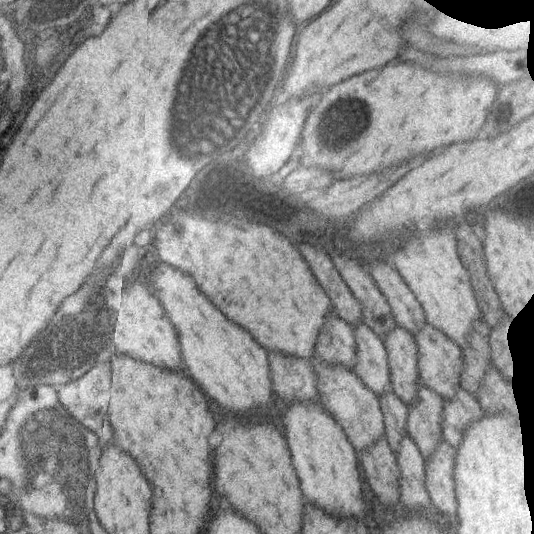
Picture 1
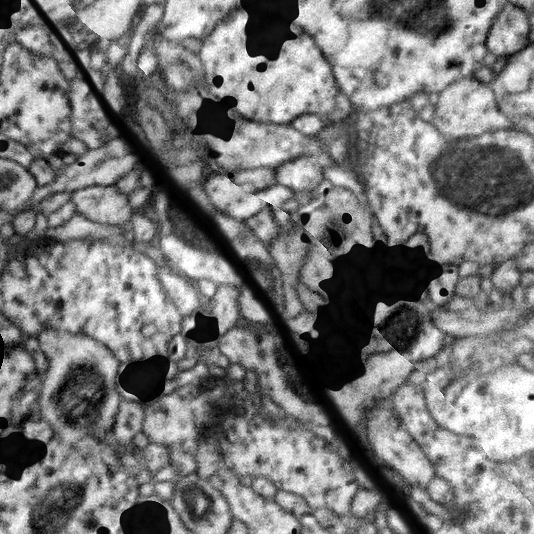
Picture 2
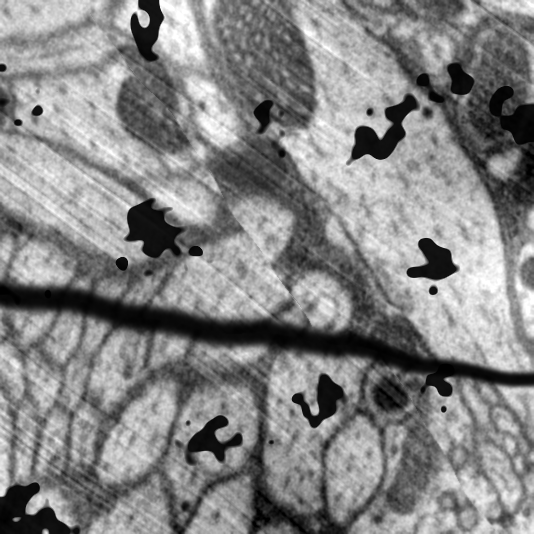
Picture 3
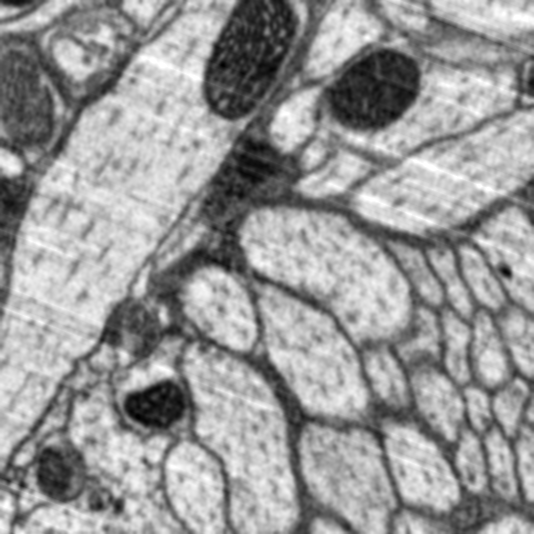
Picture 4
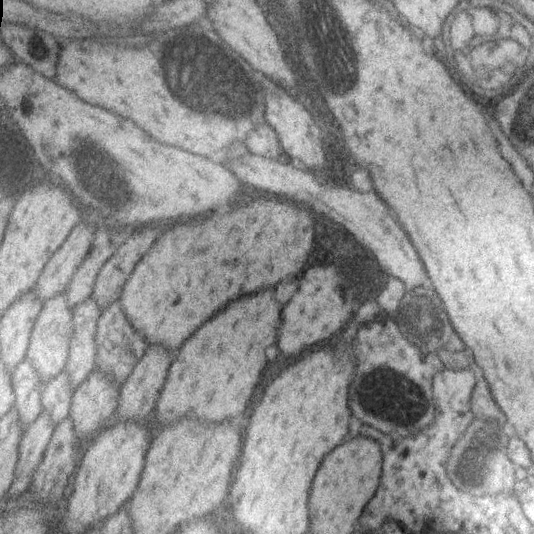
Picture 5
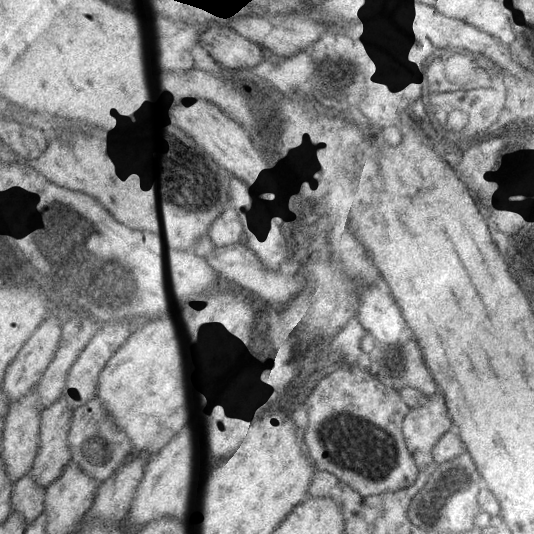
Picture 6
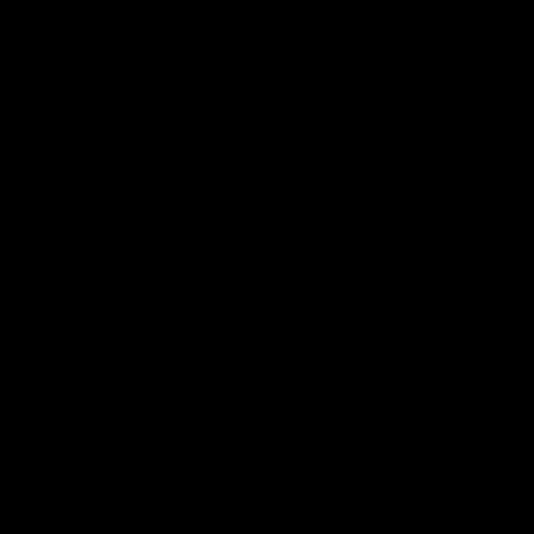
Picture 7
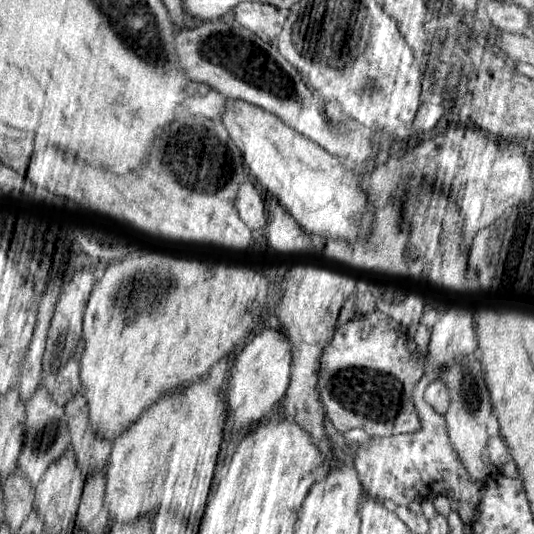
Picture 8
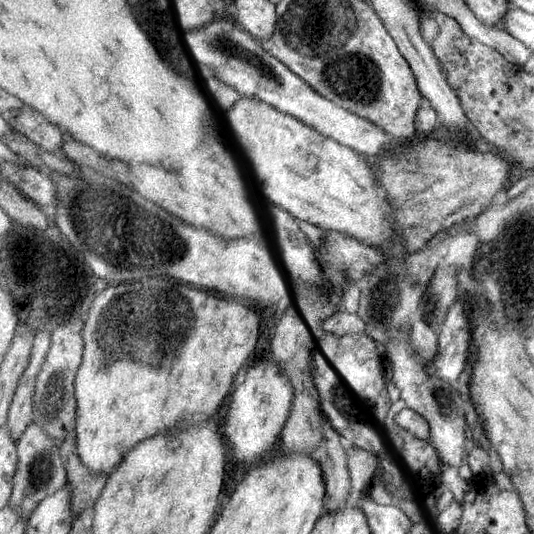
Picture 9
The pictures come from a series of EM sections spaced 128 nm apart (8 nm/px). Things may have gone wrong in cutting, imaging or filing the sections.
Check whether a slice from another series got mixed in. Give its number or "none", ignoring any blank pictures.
2

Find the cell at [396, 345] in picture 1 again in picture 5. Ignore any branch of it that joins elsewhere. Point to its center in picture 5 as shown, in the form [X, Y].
[51, 349]

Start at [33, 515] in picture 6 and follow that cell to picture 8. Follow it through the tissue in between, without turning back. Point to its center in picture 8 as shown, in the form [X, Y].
[19, 495]

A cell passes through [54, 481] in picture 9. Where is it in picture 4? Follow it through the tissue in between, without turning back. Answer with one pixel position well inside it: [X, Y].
[454, 333]

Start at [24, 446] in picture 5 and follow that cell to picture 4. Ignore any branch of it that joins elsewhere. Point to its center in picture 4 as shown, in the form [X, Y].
[499, 460]

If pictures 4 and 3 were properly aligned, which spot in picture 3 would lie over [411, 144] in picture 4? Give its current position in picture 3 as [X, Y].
[129, 180]

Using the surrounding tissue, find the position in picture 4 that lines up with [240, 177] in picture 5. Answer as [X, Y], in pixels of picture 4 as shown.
[322, 200]

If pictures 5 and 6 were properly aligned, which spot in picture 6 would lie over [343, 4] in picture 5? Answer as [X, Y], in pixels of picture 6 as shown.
[295, 84]

